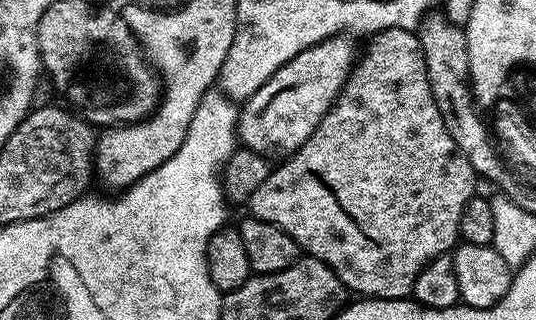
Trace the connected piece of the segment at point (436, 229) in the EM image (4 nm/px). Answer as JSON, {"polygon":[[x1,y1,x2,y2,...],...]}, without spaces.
{"polygon":[[384,29,383,31,377,31,375,35,369,36,368,42,370,43,366,47,366,52,357,56,354,69,350,72,348,81,342,87,341,93,338,95,338,100,331,107,330,112,320,121,320,125,312,133,312,137,308,137,308,141,304,141,304,145,293,152,285,161,271,170,270,175,265,181,260,184,260,189,256,189,256,193,252,193,248,204,249,214,255,219,260,221,268,221,272,225,276,225,280,229,284,229,284,233,288,233,288,237,292,237,298,243,299,248,307,256,319,259,324,265,331,267,336,273,336,277,344,284,347,292,357,293,362,297,369,297,371,299,404,299,407,298,414,290,414,282,416,277,420,277,420,273,436,258,437,255,447,254,459,242,458,238,458,226,460,225,460,213,464,213,464,205,470,199,471,195,475,194,476,176,472,165,468,165,468,157,464,157,464,153,460,153,460,149,456,145,456,141,452,141,452,133,448,133,448,128,444,125,444,117,440,117,440,109,436,109,436,97,432,97,432,85,428,81,428,69,426,68,426,58,422,52,422,46,418,40,417,34,413,31,405,31,404,29]]}

